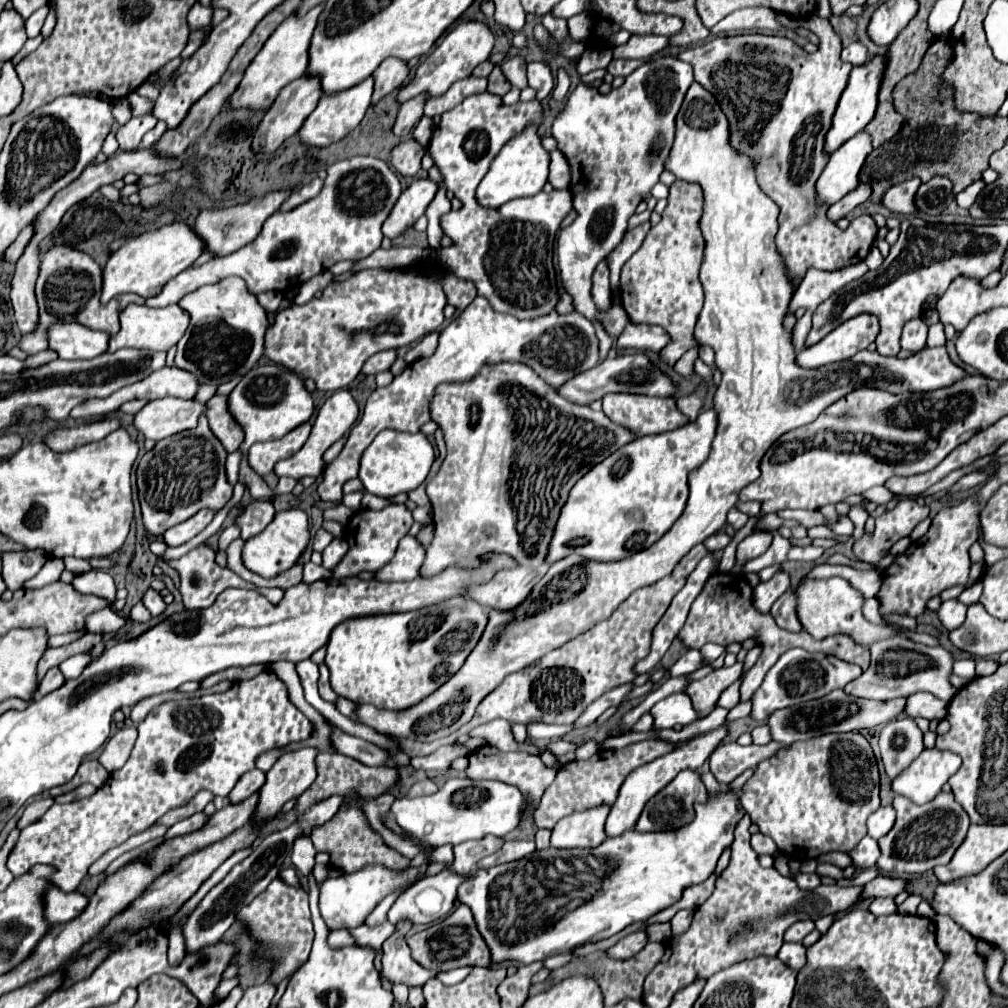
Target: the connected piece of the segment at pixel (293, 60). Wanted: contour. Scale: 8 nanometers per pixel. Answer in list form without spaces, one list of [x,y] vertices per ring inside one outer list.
[[[318,4],[318,8],[310,8],[306,16],[294,16],[294,12],[272,32],[272,36],[266,40],[258,56],[252,60],[252,64],[246,68],[246,74],[238,86],[238,90],[230,98],[232,108],[248,108],[248,110],[258,110],[258,108],[270,108],[270,104],[276,100],[278,92],[292,80],[300,78],[306,68],[308,68],[308,48],[310,48],[310,38],[316,28],[318,16],[322,12],[324,4]]]

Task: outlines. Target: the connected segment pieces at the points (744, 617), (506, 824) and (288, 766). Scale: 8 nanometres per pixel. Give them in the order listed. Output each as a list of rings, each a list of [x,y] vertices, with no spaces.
[[[716,572],[706,580],[702,592],[698,594],[698,598],[694,600],[694,604],[688,612],[686,624],[678,632],[678,638],[682,640],[682,644],[686,648],[702,648],[706,642],[714,642],[714,644],[722,644],[722,646],[728,646],[732,642],[742,644],[744,640],[752,638],[756,642],[756,646],[762,648],[762,654],[756,660],[756,664],[744,676],[744,684],[740,686],[742,700],[750,700],[754,696],[754,692],[760,688],[768,668],[778,660],[778,656],[782,656],[782,652],[786,652],[790,648],[796,648],[796,646],[804,648],[808,652],[834,654],[840,660],[858,664],[862,670],[866,670],[868,664],[870,664],[870,650],[862,648],[860,644],[854,644],[854,640],[850,640],[850,636],[828,636],[826,640],[814,640],[804,630],[800,630],[796,634],[784,632],[782,628],[778,628],[778,624],[774,622],[774,618],[770,614],[762,614],[754,608],[754,604],[752,604],[752,586],[748,584],[748,580],[744,576],[732,574],[732,572],[728,572],[728,574]]]
[[[450,778],[436,794],[418,798],[396,798],[390,812],[400,828],[410,836],[418,838],[428,846],[460,844],[466,840],[480,840],[488,834],[504,838],[522,820],[520,812],[522,794],[516,786],[508,786],[498,780],[470,780],[470,778]]]
[[[300,748],[294,752],[286,752],[278,758],[278,762],[266,772],[266,784],[260,788],[260,800],[258,800],[258,808],[252,820],[256,822],[272,820],[276,812],[284,806],[284,802],[299,797],[314,782],[317,777],[316,764],[314,764],[316,754],[318,754],[316,748]]]

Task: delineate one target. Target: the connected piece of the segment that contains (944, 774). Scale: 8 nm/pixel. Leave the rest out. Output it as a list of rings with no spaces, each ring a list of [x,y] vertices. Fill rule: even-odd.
[[[924,748],[910,768],[892,780],[892,790],[916,804],[926,804],[942,790],[946,780],[960,768],[960,764],[962,760],[954,752]]]

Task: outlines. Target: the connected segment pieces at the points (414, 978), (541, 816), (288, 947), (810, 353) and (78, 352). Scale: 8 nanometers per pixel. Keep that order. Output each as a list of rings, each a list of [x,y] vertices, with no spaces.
[[[402,920],[396,924],[396,932],[382,944],[382,976],[390,982],[406,982],[408,986],[422,986],[428,978],[436,976],[422,968],[412,956],[406,944],[406,936],[412,922]]]
[[[646,740],[646,742],[628,744],[626,748],[620,748],[620,750],[600,750],[588,760],[574,760],[574,762],[560,766],[556,780],[550,784],[550,788],[542,796],[540,808],[534,812],[536,826],[552,830],[558,820],[562,820],[564,816],[570,816],[572,812],[588,810],[588,808],[594,808],[594,806],[600,806],[600,804],[612,806],[624,778],[632,770],[636,770],[638,766],[642,766],[646,762],[652,762],[654,758],[662,756],[670,750],[674,750],[674,744],[670,744],[670,742]]]
[[[276,878],[266,892],[262,892],[258,898],[252,900],[252,904],[244,906],[238,912],[238,920],[242,920],[250,934],[260,942],[264,956],[274,962],[274,972],[270,976],[270,982],[278,984],[282,978],[292,974],[298,966],[302,966],[308,960],[314,930],[310,920],[310,908],[308,908],[308,894],[302,888],[294,888],[284,884],[280,878]]]
[[[858,314],[836,330],[832,330],[818,344],[804,348],[798,354],[798,364],[804,368],[820,368],[832,362],[850,360],[856,352],[866,350],[878,336],[880,326],[874,314]]]
[[[54,324],[50,326],[48,330],[48,340],[50,340],[50,348],[58,352],[58,356],[62,360],[90,360],[94,356],[100,356],[108,350],[108,340],[110,340],[110,334],[108,332],[96,332],[96,330],[90,330],[82,324]]]

